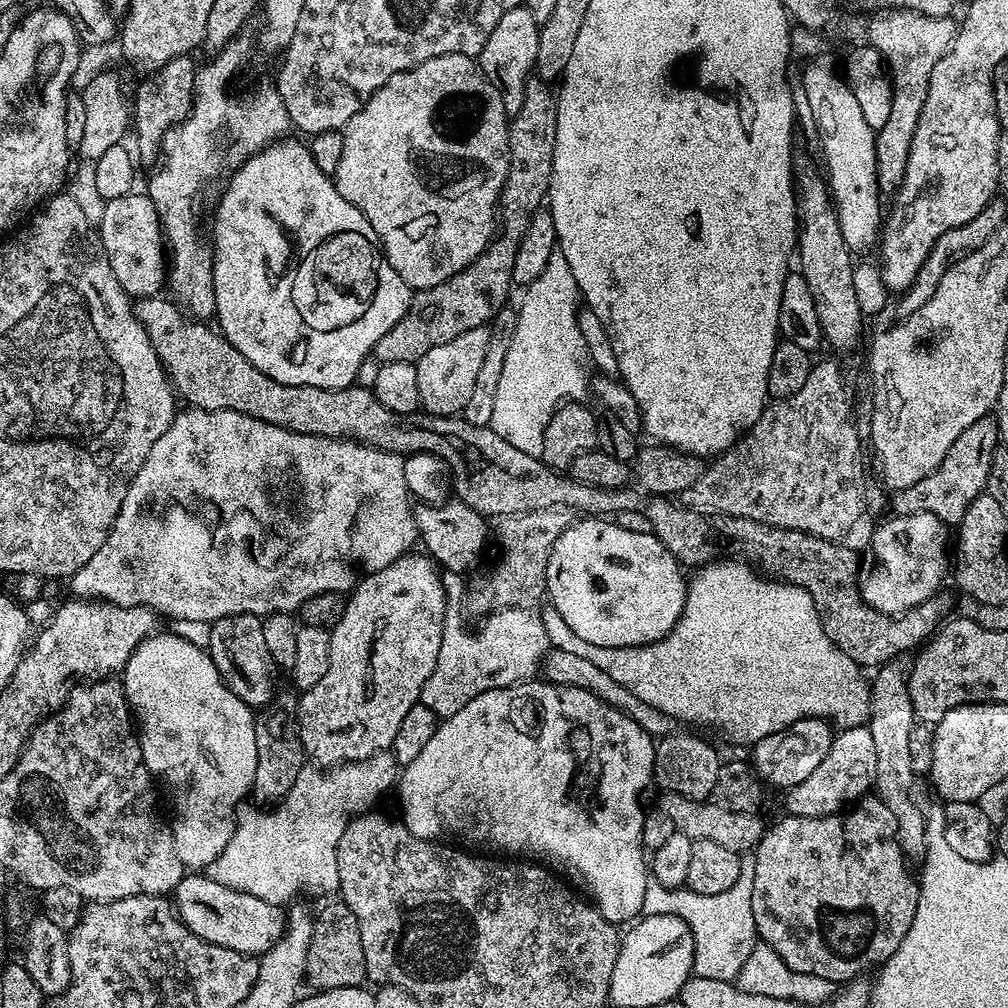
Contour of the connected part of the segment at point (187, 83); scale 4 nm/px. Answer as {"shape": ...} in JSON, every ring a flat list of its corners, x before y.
{"shape":[[184,55,175,57,172,61,166,62,164,66,156,72,145,75,140,85,136,88,136,104,131,105,130,120,134,125,134,132,136,128,136,148,138,153,138,160,141,165,148,164,152,166,159,161,162,155,162,145,164,143,164,135,172,129,175,124,180,124,192,112,192,101,196,91,196,69,198,67,197,61,192,61,191,55]]}

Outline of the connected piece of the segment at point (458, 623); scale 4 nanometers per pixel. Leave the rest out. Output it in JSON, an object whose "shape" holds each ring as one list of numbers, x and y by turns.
{"shape":[[448,606,444,609,444,633,442,646,438,646,438,662,434,662,434,670,420,691,419,703,426,705,438,718,453,716,470,702,470,698,476,698,486,690,509,688,511,684,533,679,541,671,550,647,539,611,531,607,501,608,483,617,481,624,484,625,473,632,464,625,465,617,457,608]]}

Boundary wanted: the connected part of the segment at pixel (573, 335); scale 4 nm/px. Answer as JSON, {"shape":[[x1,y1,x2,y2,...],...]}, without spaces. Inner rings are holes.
{"shape":[[555,246,551,251,551,254,544,266,544,270,540,272,540,276,534,279,532,283,528,284,523,289,523,296,520,302,520,306,517,305,515,330,510,342,510,348,506,353,506,359,504,359,504,365,502,366,502,374,499,375,498,386,496,387,496,393,494,395,494,408,492,410,492,418,489,424,489,429,499,434,506,441,514,446,518,446,520,450,526,453,535,455,537,451,541,449,541,437,546,432,546,426,551,421,552,415,556,412,557,408,565,401,583,401,584,395,588,392,588,357,585,340,580,332,579,324,577,322,578,309,580,306,580,295,577,290,577,283,574,282,574,276,570,274,569,262,566,261,566,256,562,254,560,248]]}

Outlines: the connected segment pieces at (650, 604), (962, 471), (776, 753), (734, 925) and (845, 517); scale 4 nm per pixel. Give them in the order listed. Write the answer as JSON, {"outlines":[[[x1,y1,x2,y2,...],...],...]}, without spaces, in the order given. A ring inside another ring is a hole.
{"outlines":[[[576,518,573,519,570,527,562,530,562,534,558,534,558,540,554,542,554,546,550,550,550,558,546,566,546,586,548,587,546,596,551,607,556,608,558,614,562,614,562,618,566,618,566,626,570,626,570,630,574,630,574,634,578,634,578,638,586,638,586,642,594,642,594,646,603,648,636,648,639,644,653,644,654,641,660,640,676,624,688,593,686,576,683,574,685,575,680,561,676,559,675,551,669,545,667,548,656,537,656,534,622,530,622,526,618,526,608,518]],[[985,418,966,426,948,450,942,462,930,474,914,486,899,489,892,500,892,512,898,516,905,516,911,512,929,512,939,518,945,526,959,525,960,519,966,514,970,502,978,498,985,491,984,483,988,480,988,472,993,471,992,453,998,447,1000,430,995,419]],[[805,718,796,720,793,724,789,724,783,732,766,734,766,738,751,745,751,767,769,785,772,783,774,787,781,788,781,790,793,788,798,782,808,778,814,772,815,767,822,762,822,758,826,758,826,750,830,750,833,735,833,725,827,719]],[[754,857,740,860,738,882,722,894,707,896,694,894,687,886,667,888,650,882,646,886,644,916,677,916,688,923,692,938,692,971,697,976,735,981,740,975,746,958,758,943,754,926,752,895,754,894]],[[843,367,834,372,832,376,816,374,815,370,811,369,810,378,806,378,806,382,803,384,802,390,798,390,798,394,790,394,784,400,772,400,765,407,764,413,756,417,748,431,743,433,727,452,722,452,715,457,705,467,703,474,683,492,683,507,691,508,696,514,713,514,712,512,716,512,717,517,741,516,747,520,762,522,770,526,805,532,815,536,818,540,843,541,845,539,843,536,859,522,860,515,864,512,864,468,860,465,860,438,856,434,855,426,852,425,852,400,848,397,848,384,844,381,845,378,846,372]]]}

